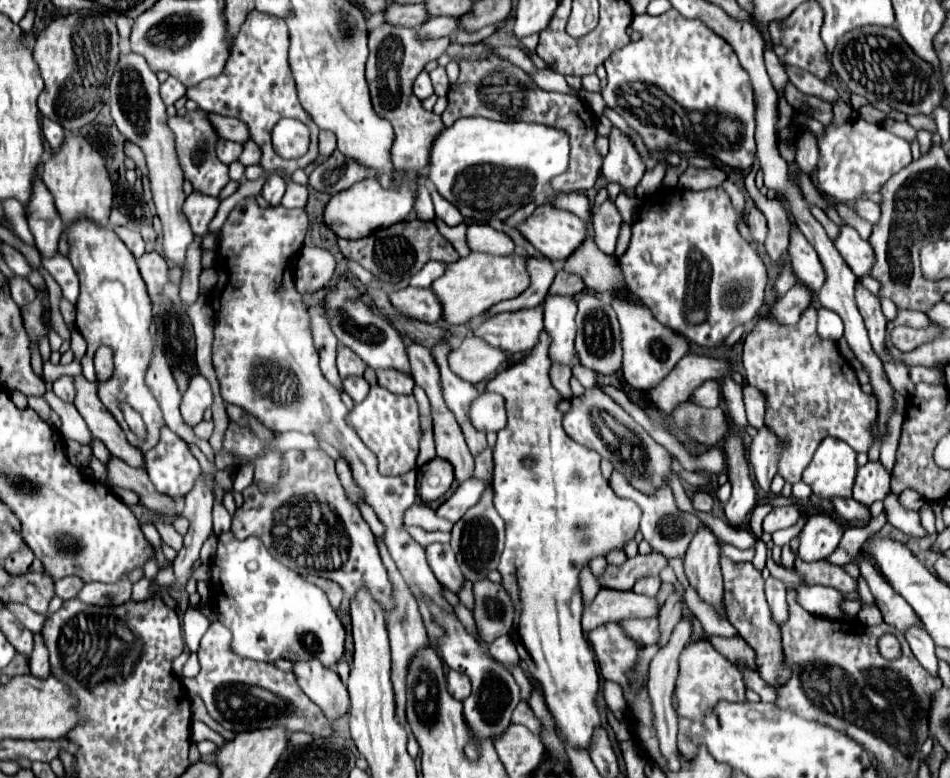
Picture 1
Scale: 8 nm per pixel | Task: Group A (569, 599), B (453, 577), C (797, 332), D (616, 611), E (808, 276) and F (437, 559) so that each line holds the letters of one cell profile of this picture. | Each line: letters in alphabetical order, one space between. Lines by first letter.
A
B F
C
D
E

